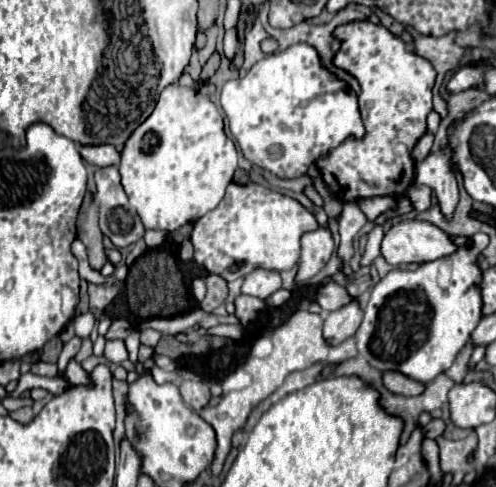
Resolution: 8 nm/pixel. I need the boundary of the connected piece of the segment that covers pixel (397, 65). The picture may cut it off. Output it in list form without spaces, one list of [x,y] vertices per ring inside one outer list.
[[[349,22],[335,30],[341,48],[335,54],[335,66],[351,72],[359,84],[359,108],[365,124],[365,138],[349,138],[325,158],[317,162],[321,176],[329,190],[341,202],[355,202],[375,196],[389,196],[395,200],[393,210],[385,210],[375,218],[375,224],[411,212],[411,200],[405,198],[415,180],[415,162],[411,152],[419,138],[427,132],[427,114],[433,110],[435,68],[429,60],[409,52],[405,42],[393,36],[387,28],[373,22]]]

